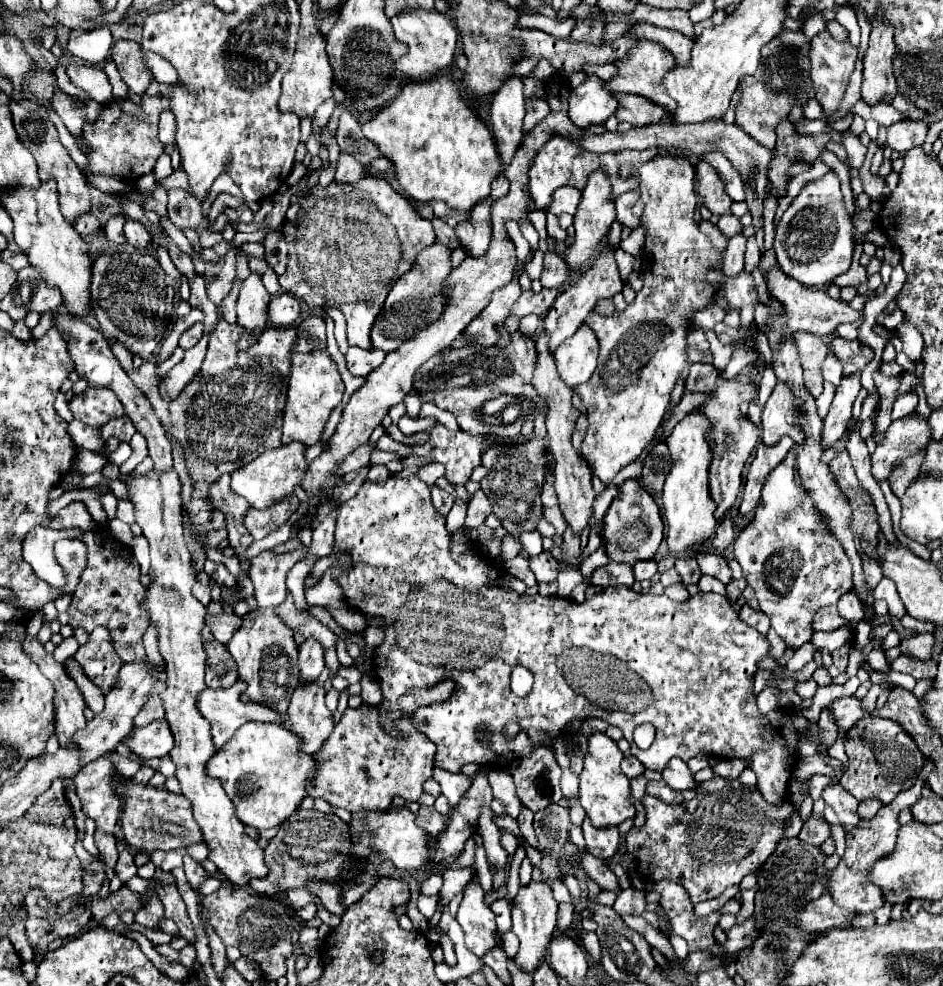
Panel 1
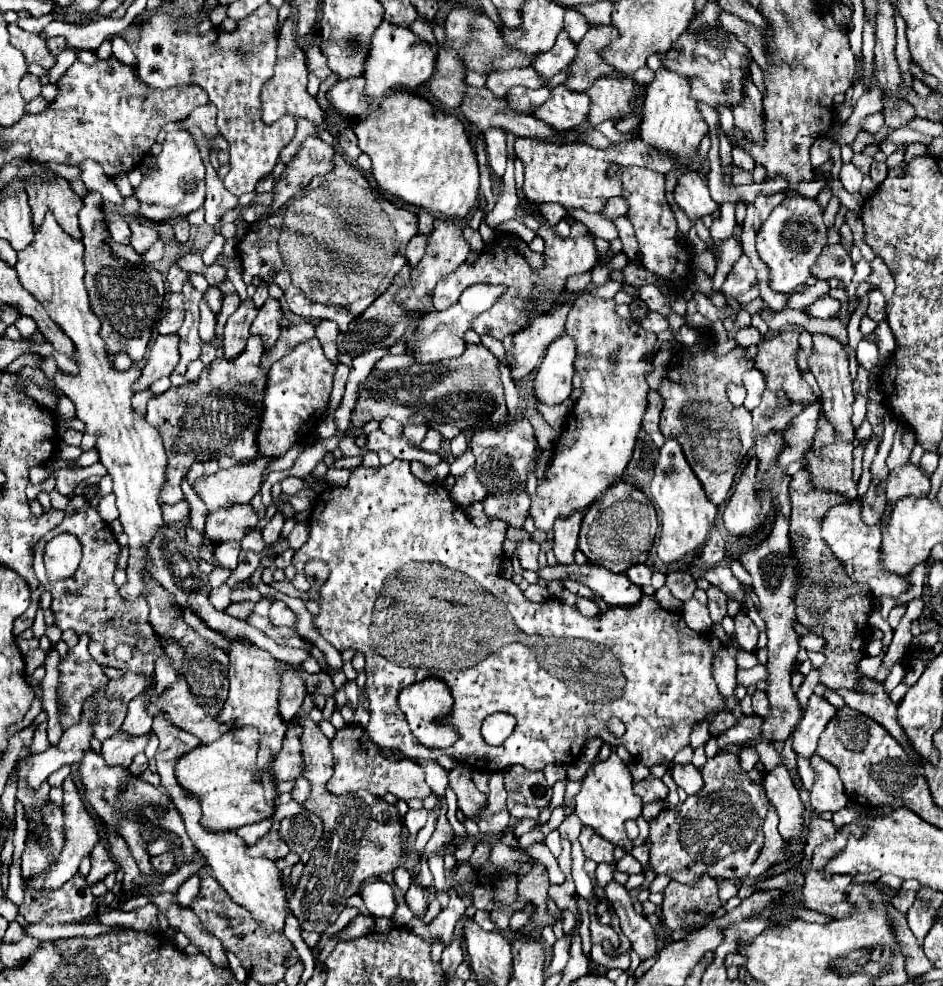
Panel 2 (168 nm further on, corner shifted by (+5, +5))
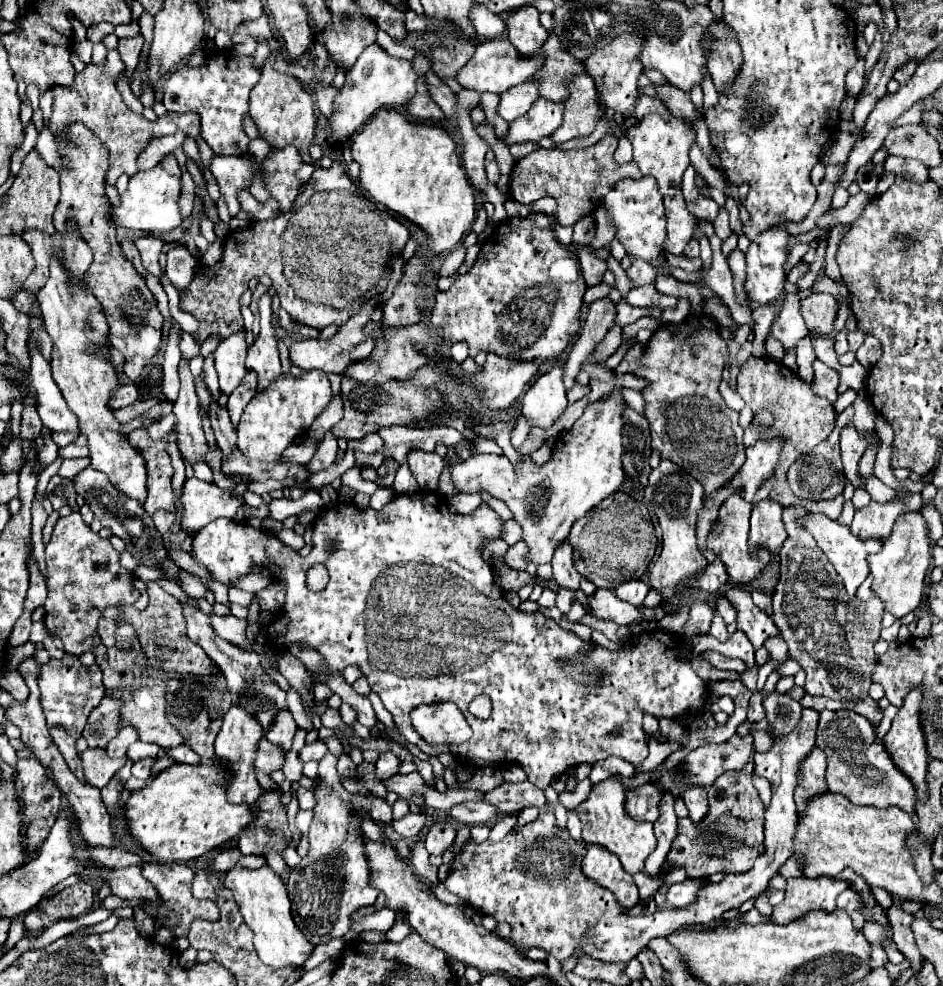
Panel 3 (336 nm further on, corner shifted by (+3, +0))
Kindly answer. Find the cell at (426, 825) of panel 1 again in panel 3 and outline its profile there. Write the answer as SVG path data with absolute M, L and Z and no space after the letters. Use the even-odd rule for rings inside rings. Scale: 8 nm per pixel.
M408 813L402 819L392 821L392 829L402 837L402 839L414 839L426 825L426 815L420 813Z

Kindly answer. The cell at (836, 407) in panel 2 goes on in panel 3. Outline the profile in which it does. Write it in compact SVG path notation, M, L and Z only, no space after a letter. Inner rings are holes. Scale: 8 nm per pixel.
M818 293L808 295L800 301L802 317L806 319L806 325L810 331L818 333L830 333L834 329L836 319L836 299L830 293Z

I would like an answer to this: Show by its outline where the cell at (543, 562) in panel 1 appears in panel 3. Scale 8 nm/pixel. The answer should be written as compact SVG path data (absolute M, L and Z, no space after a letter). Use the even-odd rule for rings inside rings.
M518 541L516 545L508 547L508 551L504 553L504 563L512 569L520 569L524 571L526 569L526 561L524 561L524 555L528 553L528 547L524 541Z

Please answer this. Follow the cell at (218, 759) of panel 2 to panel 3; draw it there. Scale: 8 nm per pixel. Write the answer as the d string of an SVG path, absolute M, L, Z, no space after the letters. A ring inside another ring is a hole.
M176 763L164 771L160 771L146 787L132 791L130 799L126 801L122 813L126 819L126 829L130 837L150 855L158 857L162 863L186 863L190 859L202 857L206 851L230 841L238 833L242 833L250 819L254 817L254 811L248 809L248 805L230 805L226 801L226 789L224 781L228 781L228 773L222 773L222 769L212 763L212 765L182 765Z

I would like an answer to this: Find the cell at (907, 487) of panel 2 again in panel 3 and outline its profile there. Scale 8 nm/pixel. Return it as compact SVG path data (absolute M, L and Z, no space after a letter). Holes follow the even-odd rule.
M920 493L906 495L902 499L894 499L890 503L876 503L862 507L856 511L854 521L850 525L852 533L860 539L888 539L892 533L892 525L898 515L908 511L920 511L922 497Z

